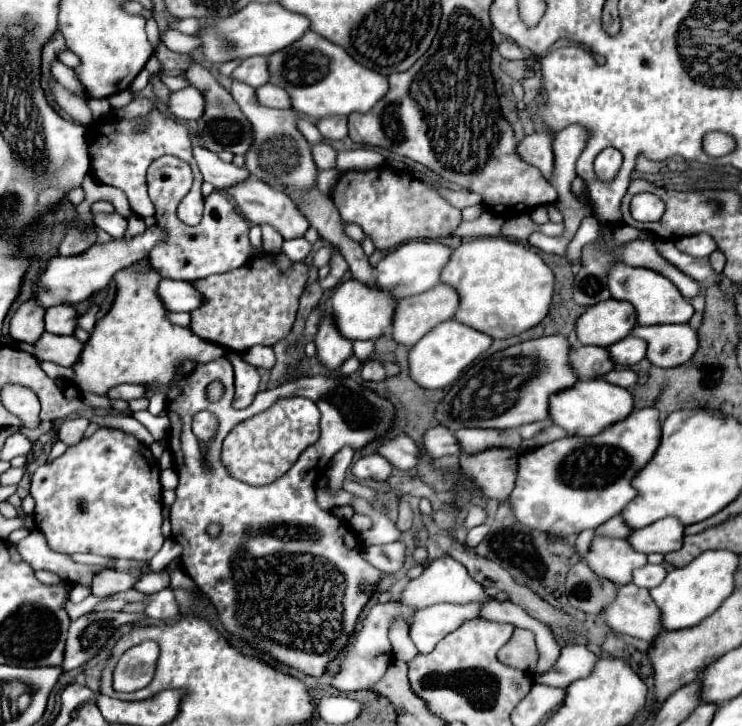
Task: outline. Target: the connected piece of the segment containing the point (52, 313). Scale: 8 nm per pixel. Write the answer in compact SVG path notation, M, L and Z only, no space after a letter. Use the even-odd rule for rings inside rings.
M51 306L45 312L45 330L51 334L73 334L77 312L73 306Z

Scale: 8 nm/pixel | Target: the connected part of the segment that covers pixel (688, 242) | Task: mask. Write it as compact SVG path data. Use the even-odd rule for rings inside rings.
M695 234L689 238L679 238L677 240L677 248L689 256L695 258L707 258L717 246L713 242L713 238L709 238L707 234Z

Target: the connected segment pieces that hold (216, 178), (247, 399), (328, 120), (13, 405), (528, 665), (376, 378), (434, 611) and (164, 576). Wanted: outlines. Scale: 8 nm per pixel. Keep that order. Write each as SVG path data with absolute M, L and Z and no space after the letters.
M203 146L193 148L193 158L195 158L195 162L203 174L203 180L211 182L217 190L227 190L229 186L249 178L249 172L245 168L225 164L215 152L205 150Z
M229 352L227 358L229 358L229 362L235 368L235 398L233 398L233 407L235 409L244 409L253 402L255 394L259 392L259 382L261 382L259 370L257 370L257 366L245 362L241 358L241 354L237 354L237 352Z
M325 116L317 120L317 128L327 140L341 140L347 136L347 118L345 116Z
M5 386L1 400L3 406L21 420L23 428L39 428L41 406L32 390L23 386Z
M515 628L511 640L499 650L497 658L505 666L533 674L537 668L537 660L539 660L533 632Z
M367 360L361 366L361 378L367 382L381 382L381 380L385 380L385 370L377 360Z
M429 606L425 610L417 610L413 616L413 624L409 628L409 636L421 654L427 654L435 648L439 640L443 640L451 630L459 628L465 620L477 618L479 606Z
M169 570L147 574L135 584L134 588L144 594L157 593L170 586L171 576L168 572Z

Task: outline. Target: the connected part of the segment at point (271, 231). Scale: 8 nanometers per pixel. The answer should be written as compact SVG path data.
M261 224L261 230L263 230L263 250L277 254L281 250L281 242L283 242L281 234L269 224Z

